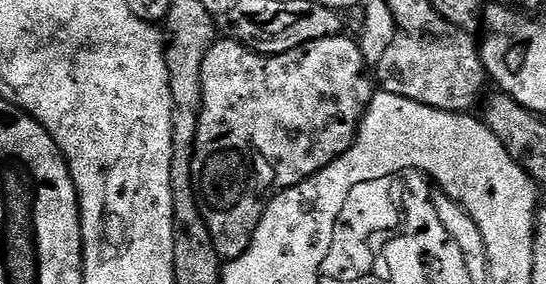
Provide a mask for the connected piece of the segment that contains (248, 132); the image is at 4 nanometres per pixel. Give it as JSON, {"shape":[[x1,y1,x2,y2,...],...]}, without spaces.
{"shape":[[342,33,335,34,332,38,318,38,317,40,313,40,309,44,305,44,304,46,298,46,297,48,293,48,289,52,285,52,284,54,259,54,256,50,250,50,248,46,243,45,241,42,237,42,234,40,226,40,227,42,223,42,223,40,217,40,212,44,209,48,209,52,205,56,205,64,201,64,201,84,203,85,203,107,199,109,199,131,197,132,197,136,195,137,195,155,193,156,193,160,191,161,191,178,195,182,195,199,197,200,197,204,199,205,199,211,201,212,201,216,205,220,205,224,209,228,209,236,213,236,213,244,217,248,217,252,219,253,220,259,230,260,232,258,239,258,244,254,245,251,251,247,251,241,253,240,253,236,257,232,257,224,261,220,261,216,265,212,265,208,267,207,268,202,271,201,275,195,280,194,283,190,288,190,289,188,293,188,297,184,301,184,305,179,311,178,318,172,319,170,324,170,330,162,334,162,335,159,341,158,346,150,352,146,355,142,355,135,359,133,359,123,363,120,363,115,367,113,367,105,371,102,371,95,373,93,373,87,371,87,371,82,373,86,373,78,371,78,367,73,369,73,369,67,366,60,363,58,363,53,361,52,361,48,359,47,358,41,354,37,351,38,343,38,344,35]]}

